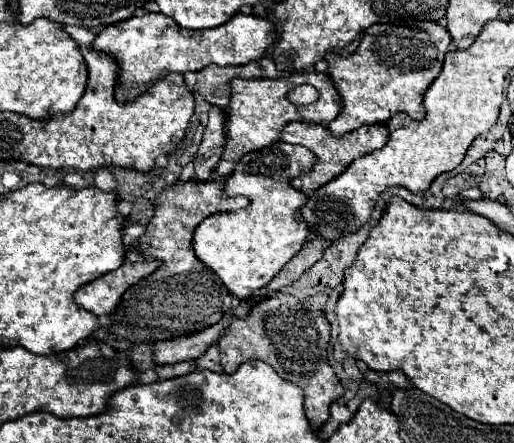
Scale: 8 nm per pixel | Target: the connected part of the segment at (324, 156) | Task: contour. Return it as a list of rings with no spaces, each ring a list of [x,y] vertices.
[[[290,122],[284,132],[282,132],[282,140],[284,142],[292,142],[292,144],[300,144],[310,148],[312,152],[316,152],[318,162],[314,166],[314,170],[308,176],[302,176],[302,190],[318,190],[320,186],[328,184],[332,178],[336,178],[338,174],[342,174],[356,158],[366,156],[372,150],[378,150],[386,144],[388,140],[388,128],[384,124],[372,124],[372,126],[362,126],[354,132],[348,132],[344,136],[330,136],[330,130],[322,124],[314,124],[314,122]]]

